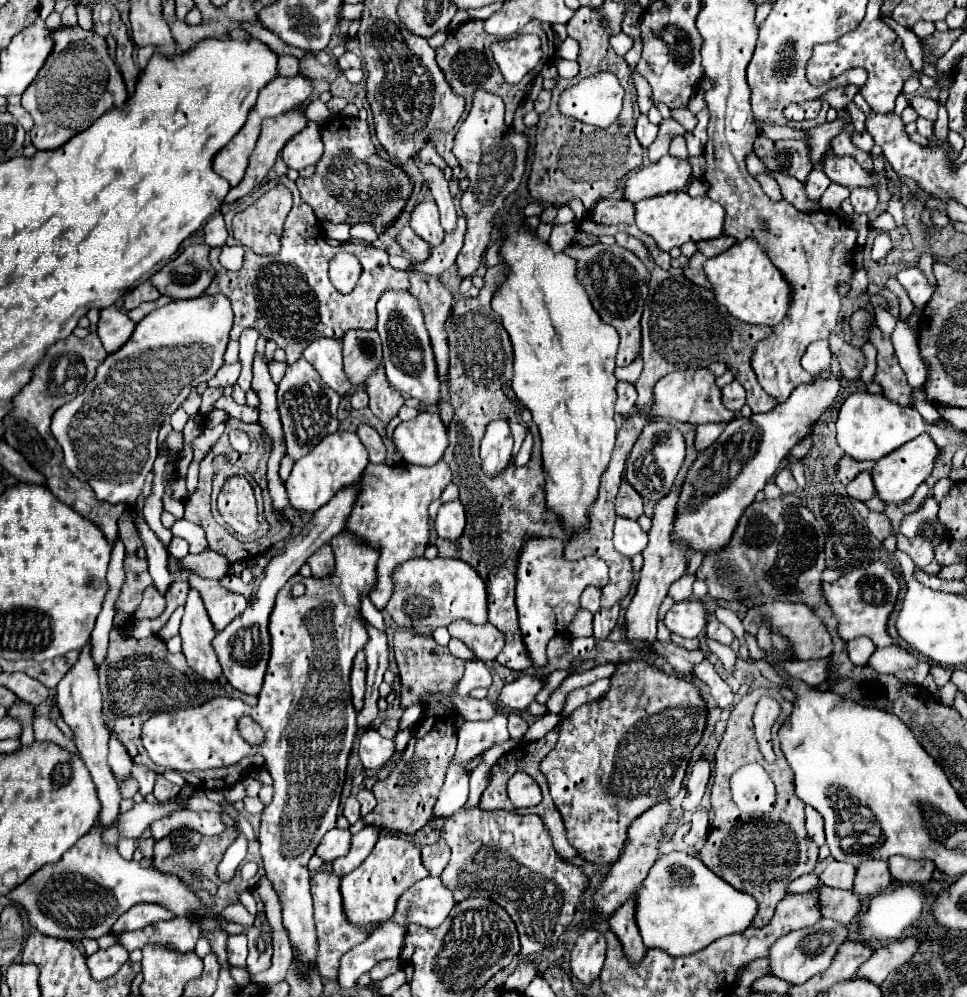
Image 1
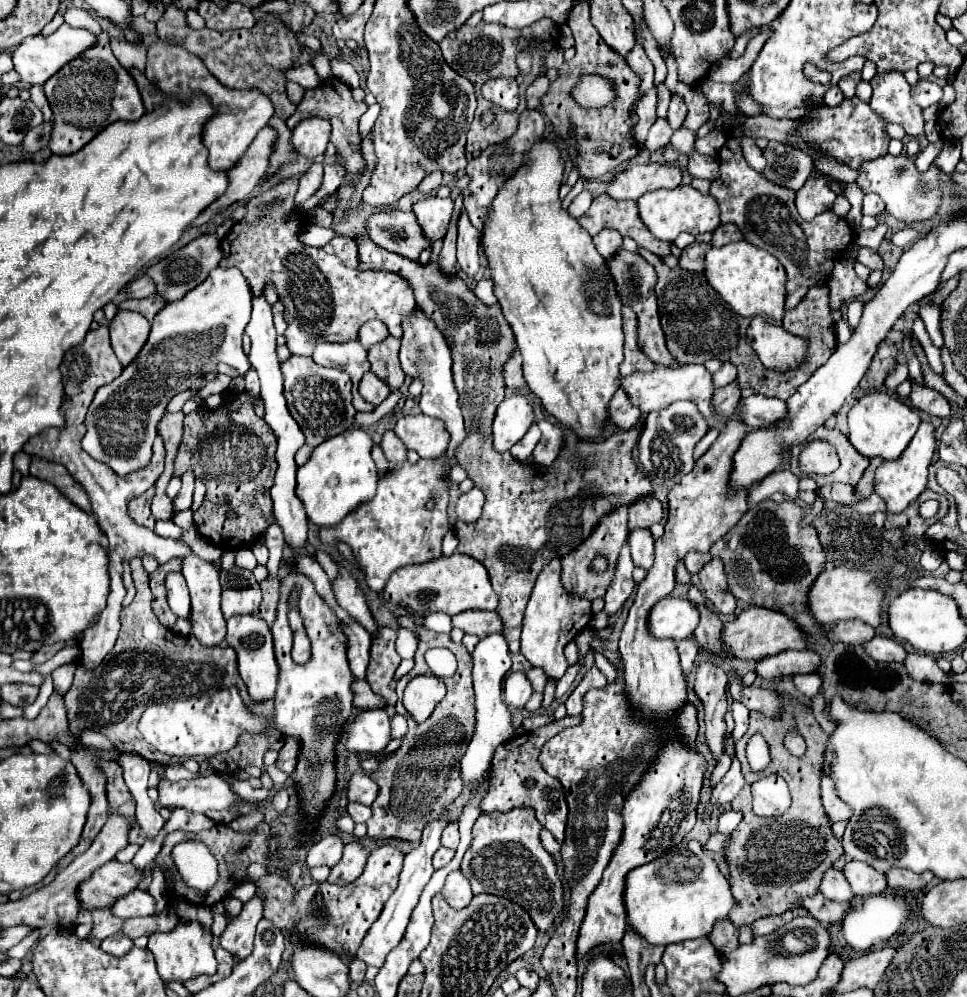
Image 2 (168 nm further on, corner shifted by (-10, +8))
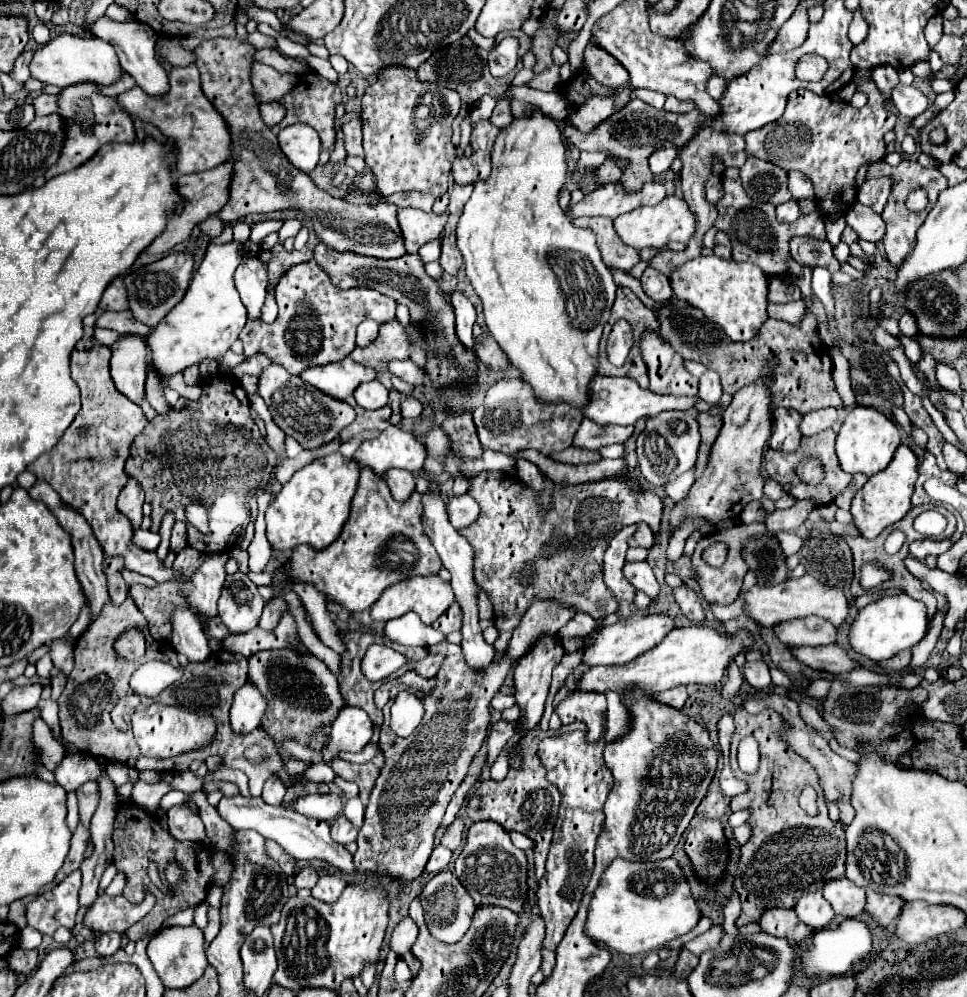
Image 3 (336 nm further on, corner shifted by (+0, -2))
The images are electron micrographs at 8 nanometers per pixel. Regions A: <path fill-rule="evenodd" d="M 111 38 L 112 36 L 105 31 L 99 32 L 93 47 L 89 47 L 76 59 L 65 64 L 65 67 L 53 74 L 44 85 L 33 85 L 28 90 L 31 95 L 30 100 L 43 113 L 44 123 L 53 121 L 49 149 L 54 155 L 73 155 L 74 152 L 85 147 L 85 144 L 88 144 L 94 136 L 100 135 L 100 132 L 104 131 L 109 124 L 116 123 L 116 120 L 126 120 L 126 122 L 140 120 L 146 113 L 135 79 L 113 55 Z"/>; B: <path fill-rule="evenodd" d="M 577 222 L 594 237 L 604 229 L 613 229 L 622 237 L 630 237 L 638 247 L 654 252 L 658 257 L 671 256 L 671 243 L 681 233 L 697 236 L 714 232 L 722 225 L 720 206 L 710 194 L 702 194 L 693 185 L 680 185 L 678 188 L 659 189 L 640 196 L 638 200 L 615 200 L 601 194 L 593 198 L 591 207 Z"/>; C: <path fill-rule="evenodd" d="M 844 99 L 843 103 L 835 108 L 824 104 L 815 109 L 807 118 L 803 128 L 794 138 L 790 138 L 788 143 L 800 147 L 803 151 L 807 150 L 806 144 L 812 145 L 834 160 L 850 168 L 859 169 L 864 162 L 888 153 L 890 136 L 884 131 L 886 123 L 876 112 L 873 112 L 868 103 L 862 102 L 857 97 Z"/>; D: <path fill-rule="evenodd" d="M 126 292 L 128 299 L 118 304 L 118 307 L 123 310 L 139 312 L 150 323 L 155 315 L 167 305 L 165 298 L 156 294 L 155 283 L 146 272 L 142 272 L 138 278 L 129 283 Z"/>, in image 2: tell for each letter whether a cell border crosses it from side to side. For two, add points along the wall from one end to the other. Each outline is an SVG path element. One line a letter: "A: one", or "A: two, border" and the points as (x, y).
A: two, border (42, 85), (42, 91), (50, 107), (52, 120)
B: two, border (637, 201), (636, 206), (641, 222), (656, 237), (670, 243)
C: one
D: two, border (155, 294), (153, 293), (142, 298), (128, 299)

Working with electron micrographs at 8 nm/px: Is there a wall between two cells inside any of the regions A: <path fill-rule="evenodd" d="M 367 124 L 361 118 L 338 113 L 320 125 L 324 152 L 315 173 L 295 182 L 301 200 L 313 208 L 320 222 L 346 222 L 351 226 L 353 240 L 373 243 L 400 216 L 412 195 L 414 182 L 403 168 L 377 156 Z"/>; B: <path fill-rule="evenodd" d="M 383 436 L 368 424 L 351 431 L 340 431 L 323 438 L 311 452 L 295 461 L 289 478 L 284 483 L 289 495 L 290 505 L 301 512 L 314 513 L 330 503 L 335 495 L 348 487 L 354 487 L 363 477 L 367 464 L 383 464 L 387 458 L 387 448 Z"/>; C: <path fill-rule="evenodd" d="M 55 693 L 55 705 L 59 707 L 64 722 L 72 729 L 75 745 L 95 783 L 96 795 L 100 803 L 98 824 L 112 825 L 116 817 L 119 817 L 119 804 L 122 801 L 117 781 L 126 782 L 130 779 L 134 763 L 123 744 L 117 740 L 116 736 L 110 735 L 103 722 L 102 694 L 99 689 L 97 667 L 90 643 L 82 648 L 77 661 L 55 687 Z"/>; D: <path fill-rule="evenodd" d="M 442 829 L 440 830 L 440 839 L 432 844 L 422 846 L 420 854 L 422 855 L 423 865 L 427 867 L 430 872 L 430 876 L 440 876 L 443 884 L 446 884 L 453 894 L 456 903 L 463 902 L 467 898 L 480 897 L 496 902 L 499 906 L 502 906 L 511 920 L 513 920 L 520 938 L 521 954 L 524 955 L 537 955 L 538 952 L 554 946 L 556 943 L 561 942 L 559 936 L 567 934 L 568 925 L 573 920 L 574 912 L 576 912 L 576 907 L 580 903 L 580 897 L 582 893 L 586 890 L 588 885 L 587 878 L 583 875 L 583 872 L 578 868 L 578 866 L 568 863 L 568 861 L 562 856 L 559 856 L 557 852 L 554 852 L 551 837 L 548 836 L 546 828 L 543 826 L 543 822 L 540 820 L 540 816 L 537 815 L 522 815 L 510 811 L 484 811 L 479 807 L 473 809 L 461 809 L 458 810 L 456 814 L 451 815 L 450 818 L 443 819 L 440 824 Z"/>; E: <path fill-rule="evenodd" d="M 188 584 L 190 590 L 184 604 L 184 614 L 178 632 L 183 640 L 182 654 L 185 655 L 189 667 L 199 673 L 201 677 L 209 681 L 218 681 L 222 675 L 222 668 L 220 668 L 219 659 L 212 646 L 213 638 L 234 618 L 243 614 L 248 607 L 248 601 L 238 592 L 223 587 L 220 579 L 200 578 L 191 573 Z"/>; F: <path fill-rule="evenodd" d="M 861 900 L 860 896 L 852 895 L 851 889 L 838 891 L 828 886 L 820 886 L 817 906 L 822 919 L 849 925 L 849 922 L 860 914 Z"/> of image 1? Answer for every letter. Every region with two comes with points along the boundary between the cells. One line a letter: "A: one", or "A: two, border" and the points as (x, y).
A: two, border (351, 227), (358, 220), (368, 220), (373, 225), (377, 235)
B: two, border (356, 433), (366, 449), (367, 459), (370, 462)
C: two, border (111, 736), (107, 740), (107, 766), (117, 780)
D: two, border (440, 839), (442, 838), (450, 848), (449, 859), (440, 877)
E: two, border (190, 588), (192, 587), (198, 591), (208, 618), (218, 632)
F: one

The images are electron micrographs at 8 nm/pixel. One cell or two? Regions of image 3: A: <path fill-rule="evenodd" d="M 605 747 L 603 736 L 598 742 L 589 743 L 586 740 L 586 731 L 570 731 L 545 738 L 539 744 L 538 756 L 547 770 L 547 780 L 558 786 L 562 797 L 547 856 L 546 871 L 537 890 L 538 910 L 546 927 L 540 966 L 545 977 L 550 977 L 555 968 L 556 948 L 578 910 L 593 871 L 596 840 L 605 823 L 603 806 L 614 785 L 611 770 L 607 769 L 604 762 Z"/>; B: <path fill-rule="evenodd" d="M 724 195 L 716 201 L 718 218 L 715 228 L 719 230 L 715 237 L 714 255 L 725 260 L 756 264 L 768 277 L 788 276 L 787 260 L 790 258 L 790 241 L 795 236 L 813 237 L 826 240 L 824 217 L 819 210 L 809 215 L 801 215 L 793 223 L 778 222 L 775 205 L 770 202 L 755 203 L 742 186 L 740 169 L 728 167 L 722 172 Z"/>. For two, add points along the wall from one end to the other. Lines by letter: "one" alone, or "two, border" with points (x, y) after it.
A: one
B: two, border (719, 231), (722, 231), (730, 239), (732, 258)

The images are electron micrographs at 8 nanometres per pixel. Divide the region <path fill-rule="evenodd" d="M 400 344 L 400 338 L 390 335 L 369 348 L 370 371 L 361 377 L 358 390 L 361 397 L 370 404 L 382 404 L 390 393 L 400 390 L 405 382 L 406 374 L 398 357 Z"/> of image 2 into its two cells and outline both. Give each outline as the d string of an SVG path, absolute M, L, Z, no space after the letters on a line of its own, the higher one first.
M390 335L368 350L370 371L374 372L380 380L384 380L390 393L400 390L406 378L398 357L400 344L400 338Z
M367 371L361 377L358 385L361 397L370 404L380 405L390 396L390 390L384 380L380 380L372 371Z

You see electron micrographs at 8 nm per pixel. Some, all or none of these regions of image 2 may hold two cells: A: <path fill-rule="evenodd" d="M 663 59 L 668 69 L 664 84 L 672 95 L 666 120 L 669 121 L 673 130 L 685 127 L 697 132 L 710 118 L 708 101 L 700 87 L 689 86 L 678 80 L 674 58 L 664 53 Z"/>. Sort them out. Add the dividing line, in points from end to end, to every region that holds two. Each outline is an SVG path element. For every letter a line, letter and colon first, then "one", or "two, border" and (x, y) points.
A: two, border (672, 95), (676, 95), (686, 105), (687, 111), (682, 123), (683, 126)

